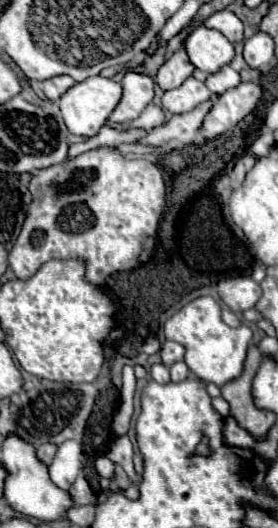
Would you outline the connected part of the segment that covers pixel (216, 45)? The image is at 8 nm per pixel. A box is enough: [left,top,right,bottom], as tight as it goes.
[185,26,235,74]

